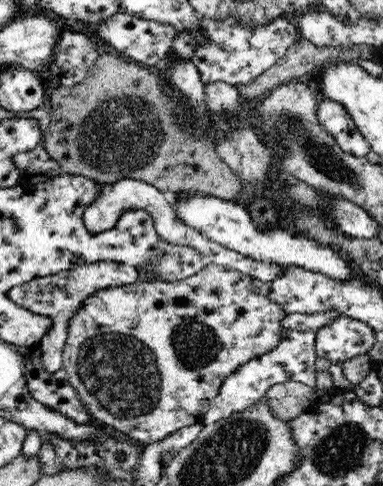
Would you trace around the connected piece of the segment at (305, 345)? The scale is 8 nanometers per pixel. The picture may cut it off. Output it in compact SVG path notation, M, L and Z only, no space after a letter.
M328 310L328 312L316 312L316 314L287 314L283 318L283 332L279 345L260 357L254 357L251 361L244 363L234 373L230 373L222 383L219 393L212 401L210 410L206 411L203 425L230 419L233 414L242 410L248 410L248 406L260 402L265 398L267 390L274 384L282 384L293 380L301 382L306 386L315 388L317 352L315 351L316 335L326 325L330 325L335 318L341 314L339 310Z

